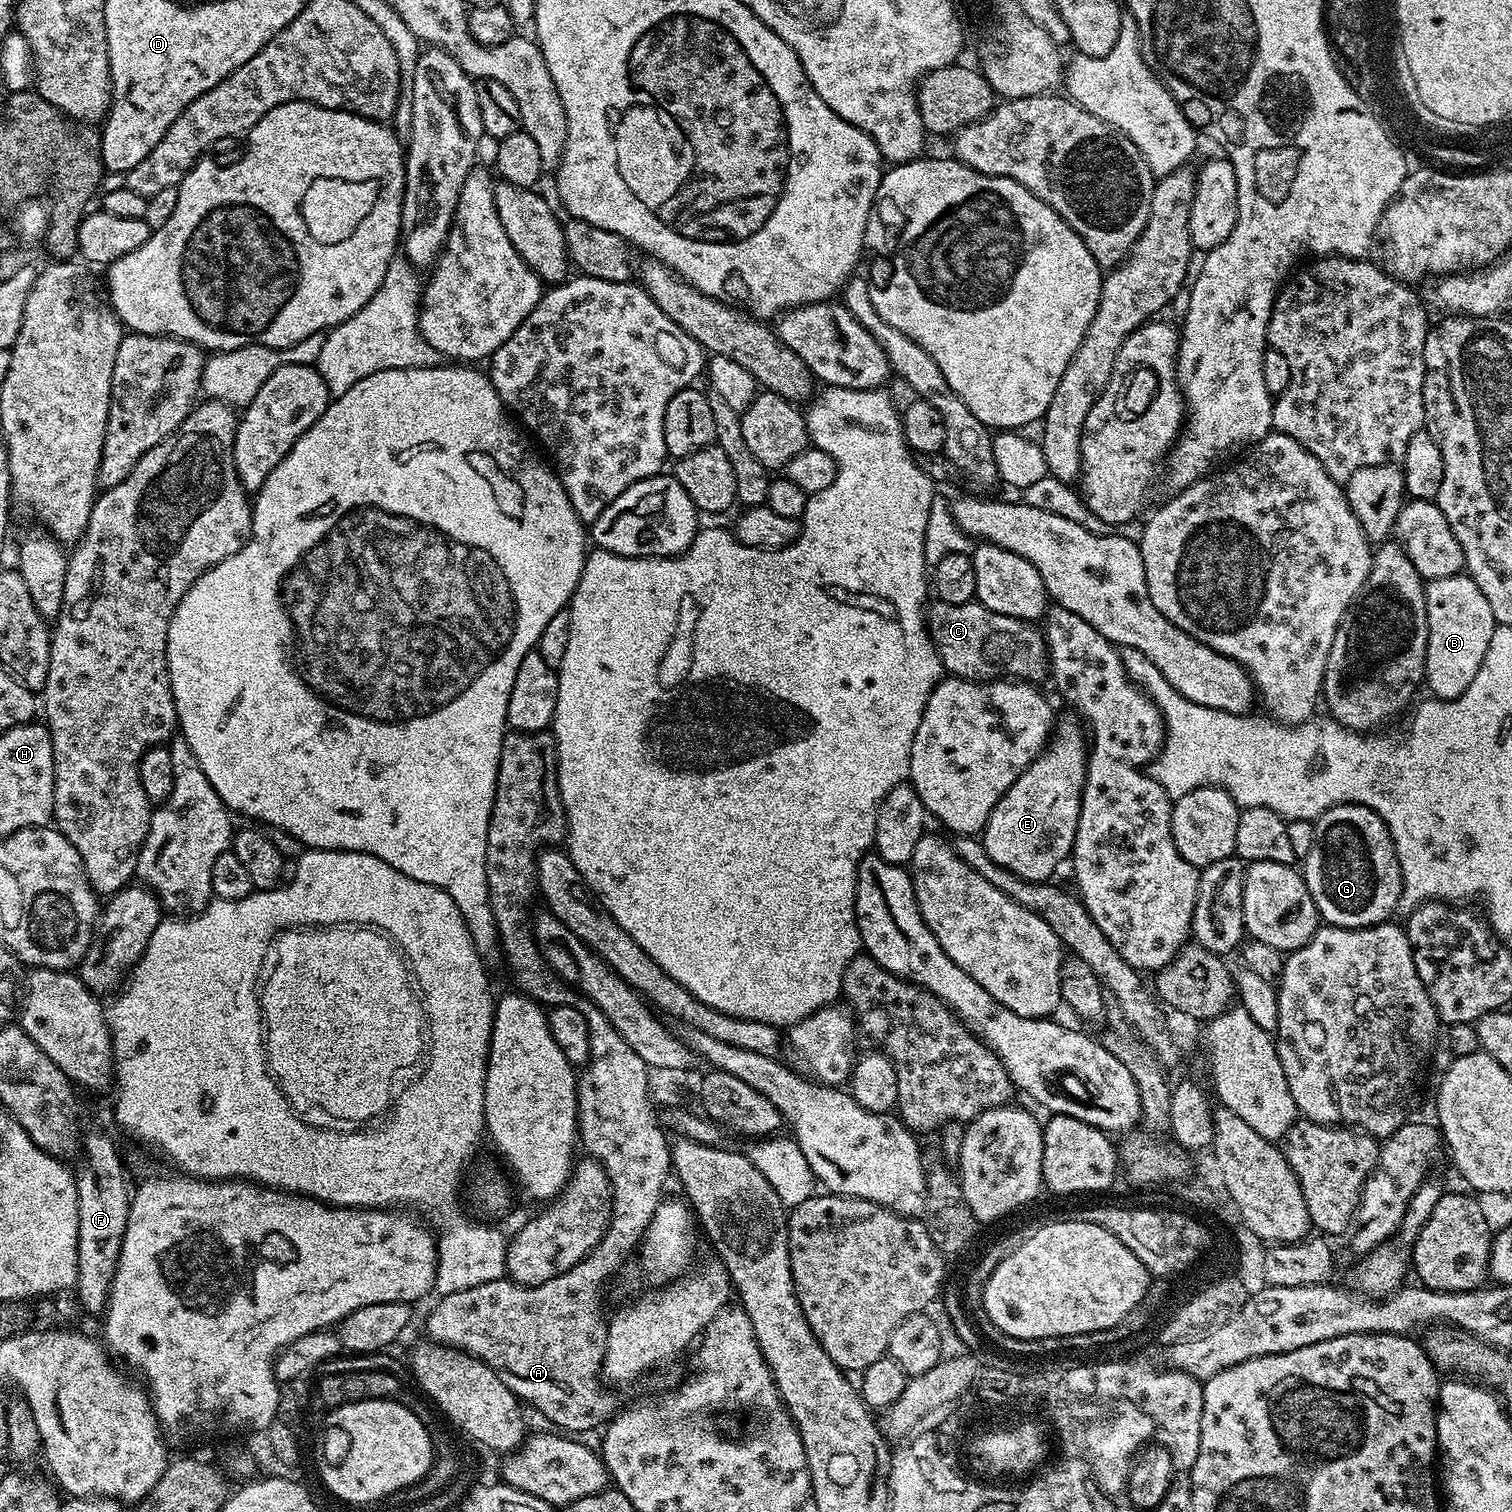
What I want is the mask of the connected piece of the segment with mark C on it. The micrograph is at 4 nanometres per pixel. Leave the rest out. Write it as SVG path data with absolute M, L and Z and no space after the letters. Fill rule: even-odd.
M941 600L929 603L926 608L926 623L928 626L928 633L930 638L934 642L934 646L938 650L940 655L940 661L944 664L945 673L951 674L953 677L961 680L980 680L981 678L1015 678L1020 682L1040 682L1040 679L1047 677L1050 672L1050 665L1048 663L1048 643L1044 641L1044 633L1035 623L1027 620L1019 620L1013 616L1007 616L1006 614L998 614L994 610L987 608L985 604L979 602L973 602L971 604L947 604Z

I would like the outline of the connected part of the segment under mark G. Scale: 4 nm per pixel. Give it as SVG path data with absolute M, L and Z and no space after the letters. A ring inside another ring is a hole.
M1335 804L1330 810L1326 810L1326 814L1316 817L1314 821L1314 846L1310 846L1310 854L1303 857L1302 875L1306 886L1310 890L1310 894L1316 903L1316 909L1320 912L1321 921L1325 925L1333 928L1372 928L1376 924L1382 924L1393 919L1392 911L1401 907L1400 895L1404 889L1402 882L1402 870L1398 862L1398 854L1396 847L1392 841L1390 830L1386 826L1386 822L1382 822L1382 818L1378 818L1378 814L1374 814L1374 810L1370 810L1361 804Z

